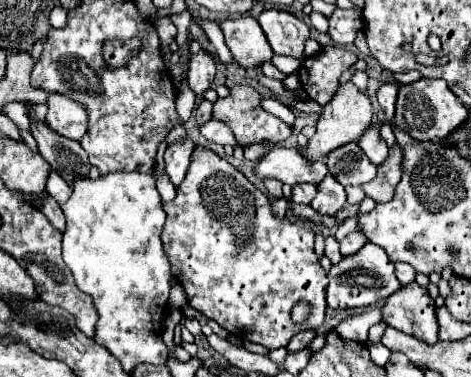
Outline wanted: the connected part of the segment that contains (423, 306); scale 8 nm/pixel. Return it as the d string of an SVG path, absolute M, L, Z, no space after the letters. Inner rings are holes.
M415 281L393 293L383 305L383 321L397 331L413 335L425 343L437 343L439 325L435 303L429 291Z

